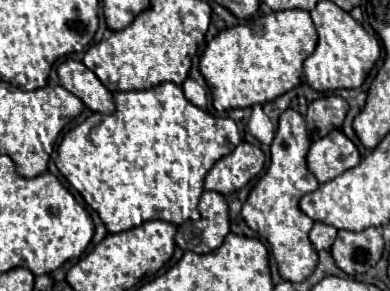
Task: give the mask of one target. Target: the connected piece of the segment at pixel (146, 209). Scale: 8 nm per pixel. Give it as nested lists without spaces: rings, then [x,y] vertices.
[[[163,82],[163,84],[157,84],[149,90],[129,90],[129,92],[115,92],[113,94],[113,100],[115,100],[115,112],[105,116],[105,114],[97,114],[93,112],[85,122],[77,124],[75,128],[71,128],[59,148],[57,148],[57,168],[59,172],[69,180],[69,184],[83,196],[83,200],[99,214],[99,218],[103,220],[103,224],[107,226],[107,230],[111,234],[115,232],[123,232],[123,230],[129,230],[133,226],[139,226],[141,222],[147,222],[147,220],[165,220],[165,222],[173,222],[173,224],[183,224],[187,220],[197,220],[199,218],[199,210],[197,210],[197,202],[203,194],[203,180],[205,180],[205,174],[211,170],[211,166],[223,158],[225,154],[233,152],[235,146],[241,142],[241,134],[239,134],[239,128],[237,124],[231,120],[231,118],[213,118],[211,114],[207,114],[205,110],[193,106],[185,96],[183,96],[183,90],[181,86],[173,84],[173,82]]]

